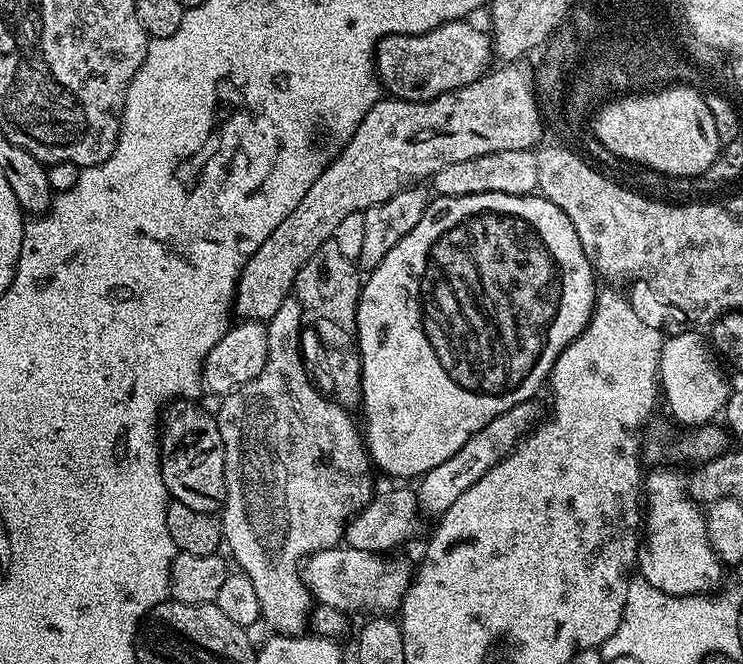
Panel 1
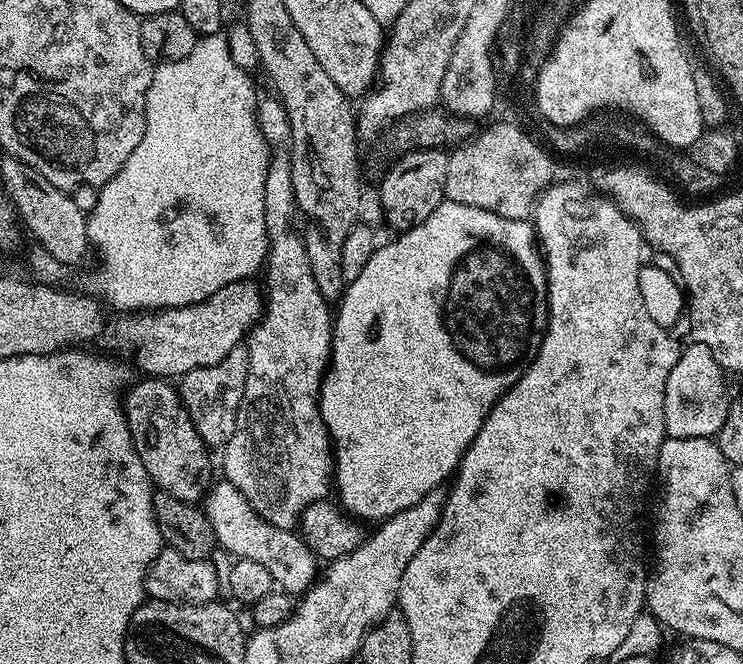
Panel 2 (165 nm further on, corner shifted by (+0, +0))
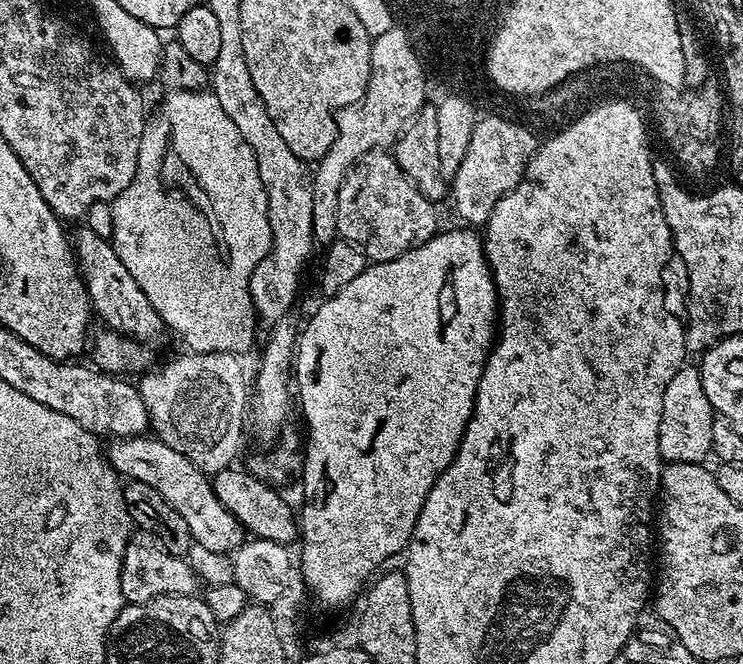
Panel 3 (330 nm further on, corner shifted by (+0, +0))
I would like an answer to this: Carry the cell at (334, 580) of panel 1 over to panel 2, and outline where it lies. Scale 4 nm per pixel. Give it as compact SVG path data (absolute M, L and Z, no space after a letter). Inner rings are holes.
M221 479L209 487L202 507L210 526L214 528L216 543L236 560L259 562L270 573L273 585L289 594L303 594L318 579L318 558L293 529L267 524L246 502L246 498L229 480Z

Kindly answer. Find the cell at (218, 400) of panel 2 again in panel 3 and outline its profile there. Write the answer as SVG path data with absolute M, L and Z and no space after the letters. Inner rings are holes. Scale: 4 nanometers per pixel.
M189 351L184 355L188 356L178 357L161 372L152 370L141 375L138 387L148 407L155 439L170 446L170 450L178 450L178 454L186 454L186 458L202 471L215 474L223 468L233 467L235 460L232 459L240 452L240 443L244 440L244 416L246 420L250 408L250 376L244 373L244 364L240 361L243 359L234 352Z

